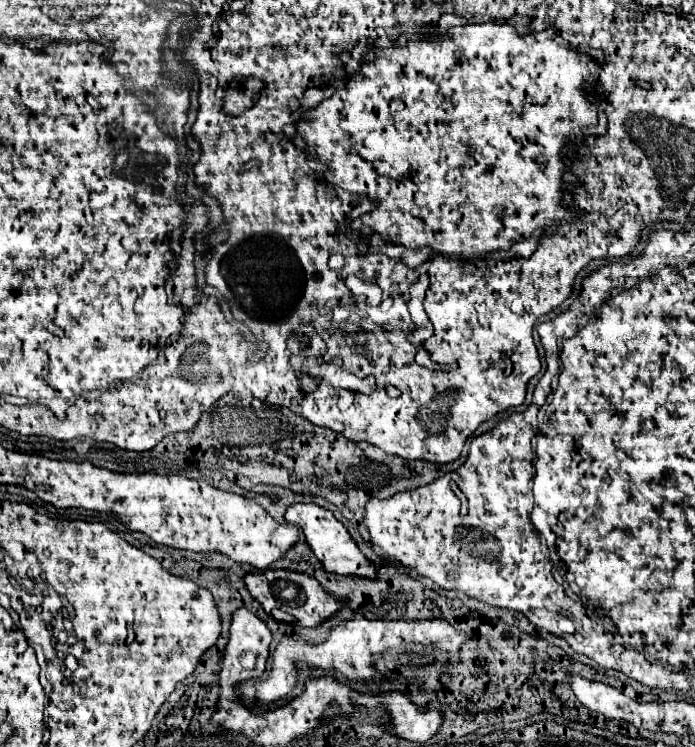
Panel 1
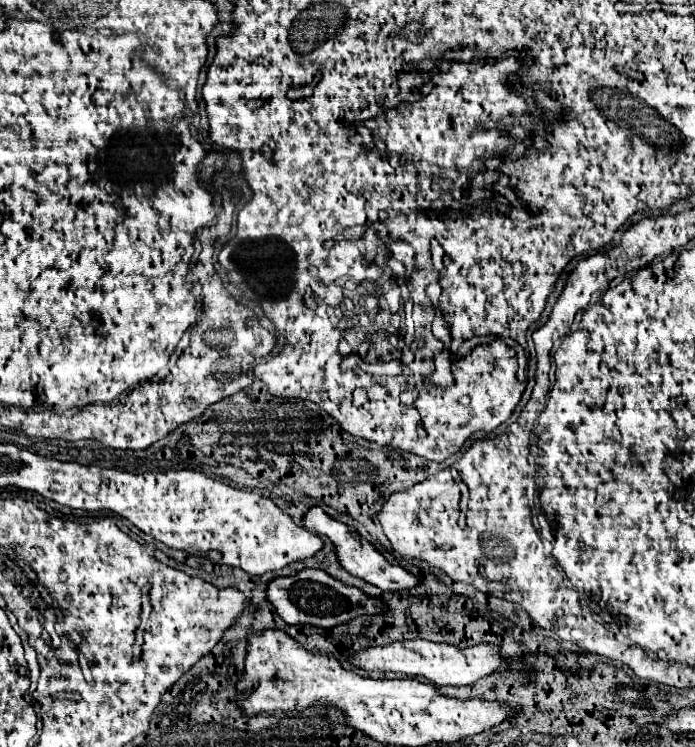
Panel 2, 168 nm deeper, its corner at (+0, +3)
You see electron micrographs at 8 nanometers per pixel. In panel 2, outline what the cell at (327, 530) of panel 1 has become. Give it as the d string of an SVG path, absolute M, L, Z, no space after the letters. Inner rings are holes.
M311 507L311 509L305 513L305 517L303 517L303 525L305 525L307 531L317 533L317 535L321 535L321 537L327 537L327 539L335 545L337 561L339 561L339 565L341 565L347 573L351 573L351 575L355 575L355 577L359 577L359 579L371 583L371 585L377 585L381 591L411 589L411 587L415 587L415 585L419 583L419 579L413 577L413 575L411 575L409 571L405 571L403 567L399 567L399 565L389 565L389 563L385 561L385 557L383 557L367 539L363 539L363 537L357 533L355 527L349 527L349 525L345 525L345 523L335 521L335 519L329 517L321 507Z

